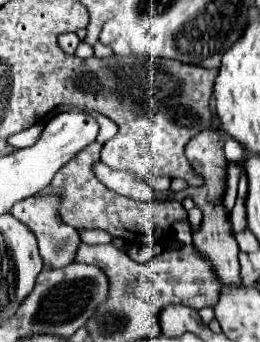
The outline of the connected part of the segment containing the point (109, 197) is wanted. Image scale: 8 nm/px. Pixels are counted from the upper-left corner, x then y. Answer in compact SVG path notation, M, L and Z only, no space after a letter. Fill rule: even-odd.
M97 141L87 145L81 153L77 153L69 163L65 163L57 171L49 189L43 189L41 193L37 193L39 197L59 195L61 199L59 215L67 225L71 225L77 231L103 229L111 233L113 237L121 238L129 243L139 243L143 237L149 237L149 235L167 235L175 221L187 219L187 211L175 199L143 203L129 197L121 197L113 193L111 189L107 189L93 173L93 163L97 163L99 151L101 151L101 145Z

